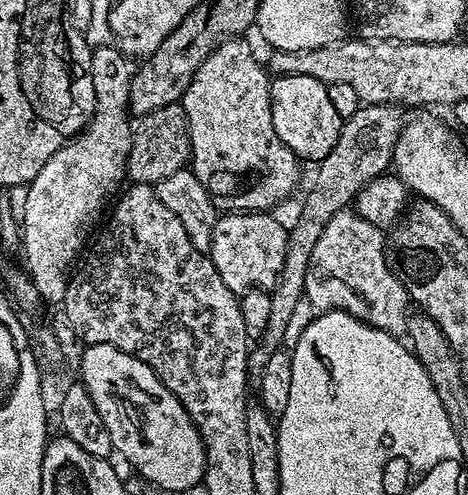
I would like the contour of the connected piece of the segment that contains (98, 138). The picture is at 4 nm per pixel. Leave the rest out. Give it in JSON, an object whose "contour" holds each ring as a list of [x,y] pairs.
{"contour":[[[112,44],[99,45],[92,50],[90,74],[93,75],[94,115],[78,136],[71,138],[45,163],[24,192],[23,263],[40,300],[46,304],[62,304],[72,267],[84,250],[93,225],[98,224],[110,202],[109,197],[116,194],[115,185],[124,178],[133,132],[128,103],[133,71],[128,64],[126,54]]]}

